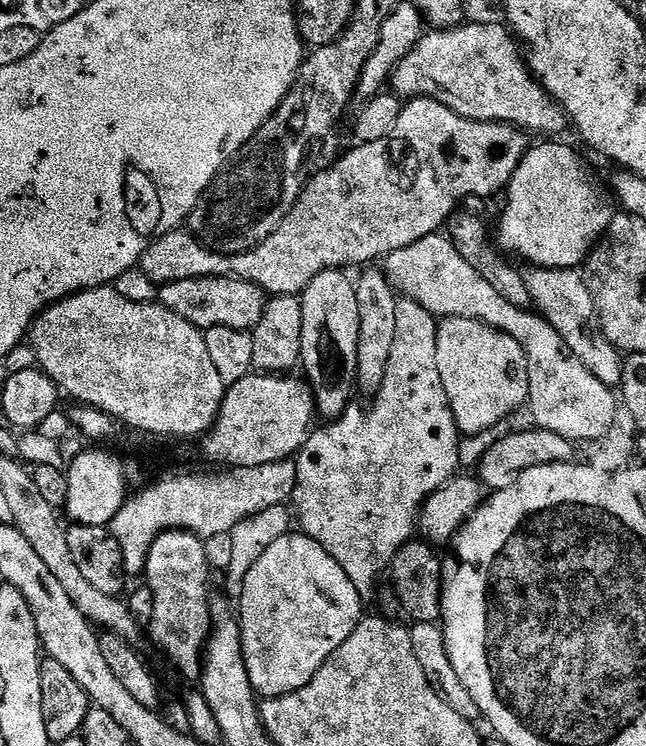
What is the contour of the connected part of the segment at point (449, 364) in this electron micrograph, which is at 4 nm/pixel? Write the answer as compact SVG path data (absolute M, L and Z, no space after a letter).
M445 316L437 323L437 360L438 373L442 376L442 383L445 386L446 398L449 399L452 417L456 419L456 426L465 437L475 436L479 432L487 432L495 429L511 412L522 409L528 403L528 355L524 353L524 347L513 337L501 332L499 328L493 328L491 324L483 320L471 320L465 316Z

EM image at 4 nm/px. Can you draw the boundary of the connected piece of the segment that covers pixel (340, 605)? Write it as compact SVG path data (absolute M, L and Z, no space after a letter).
M287 534L268 546L261 557L249 568L238 589L238 619L240 645L244 655L246 674L257 697L275 698L298 691L318 674L318 670L340 649L342 642L354 634L365 615L360 605L357 581L351 580L346 570L334 559L331 552L309 536Z

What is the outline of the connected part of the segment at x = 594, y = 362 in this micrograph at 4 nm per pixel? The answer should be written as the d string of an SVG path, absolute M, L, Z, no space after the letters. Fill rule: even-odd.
M533 267L531 271L526 279L535 311L548 320L554 330L558 330L569 352L582 362L582 366L586 366L586 370L590 370L590 374L594 374L594 378L609 386L619 385L624 376L622 353L600 331L594 298L585 277L570 268Z

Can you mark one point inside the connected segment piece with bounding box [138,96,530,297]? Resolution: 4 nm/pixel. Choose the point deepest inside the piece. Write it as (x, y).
(383, 196)

